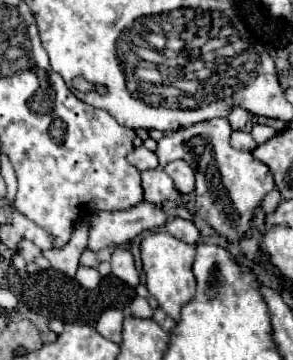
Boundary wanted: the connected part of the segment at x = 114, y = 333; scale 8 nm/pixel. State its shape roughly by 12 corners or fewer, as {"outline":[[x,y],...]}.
{"outline":[[105,310],[95,328],[119,344],[123,310]]}

